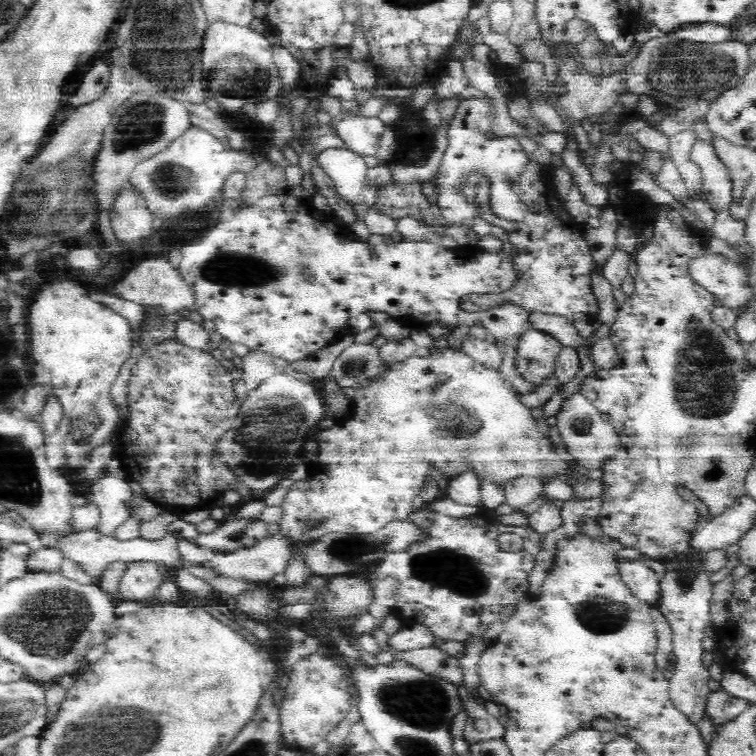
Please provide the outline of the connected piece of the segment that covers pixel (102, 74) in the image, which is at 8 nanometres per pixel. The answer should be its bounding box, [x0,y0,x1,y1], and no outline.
[70,57,110,106]

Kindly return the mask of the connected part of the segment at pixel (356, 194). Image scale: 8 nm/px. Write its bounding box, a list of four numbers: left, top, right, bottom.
[316,144,376,207]

